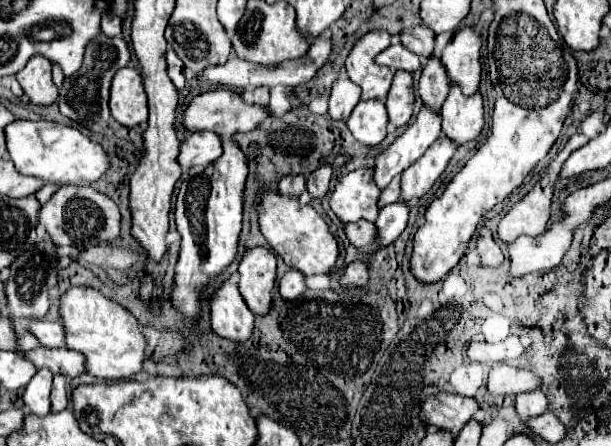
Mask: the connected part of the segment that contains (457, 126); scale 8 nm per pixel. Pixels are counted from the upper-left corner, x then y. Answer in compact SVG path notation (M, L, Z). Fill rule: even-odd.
M451 85L451 91L441 107L443 133L457 145L475 139L483 129L483 97L481 93L463 95L459 85Z

